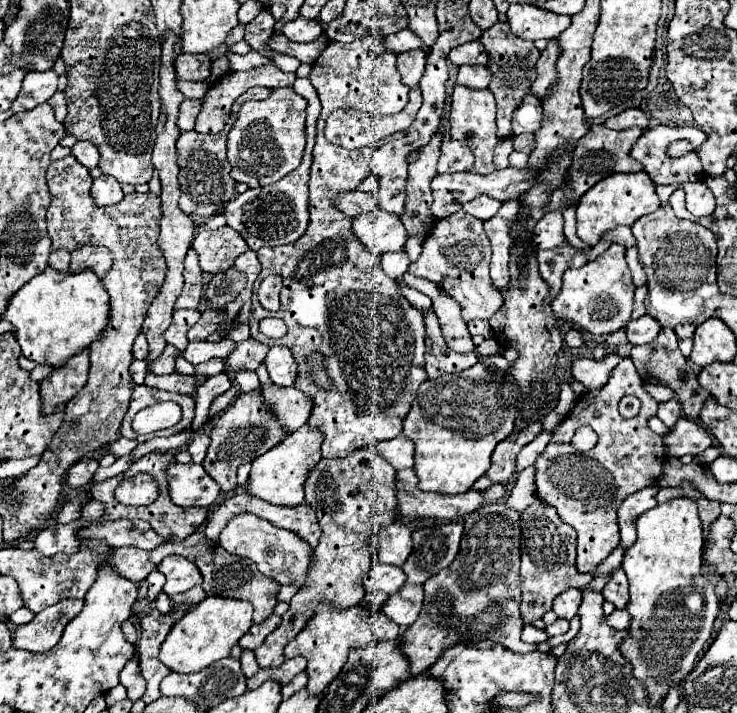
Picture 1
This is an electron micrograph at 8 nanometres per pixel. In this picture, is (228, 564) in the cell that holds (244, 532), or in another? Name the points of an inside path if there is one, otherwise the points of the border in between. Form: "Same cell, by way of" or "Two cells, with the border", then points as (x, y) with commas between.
Two cells, with the border (218, 540), (219, 545), (225, 551), (239, 557), (251, 559), (265, 577), (273, 579), (273, 581), (282, 586)

